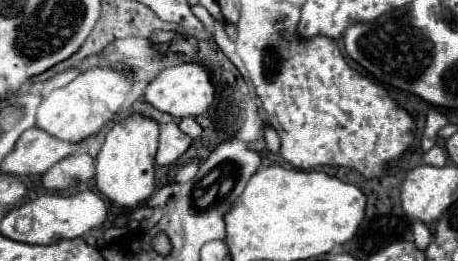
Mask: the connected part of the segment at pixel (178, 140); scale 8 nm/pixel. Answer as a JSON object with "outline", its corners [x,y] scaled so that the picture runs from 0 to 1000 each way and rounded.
{"outline":[[[365,471],[352,479],[352,517],[347,517],[347,579],[343,579],[343,632],[373,632],[382,625],[421,548],[413,517],[404,517],[386,471]]]}

